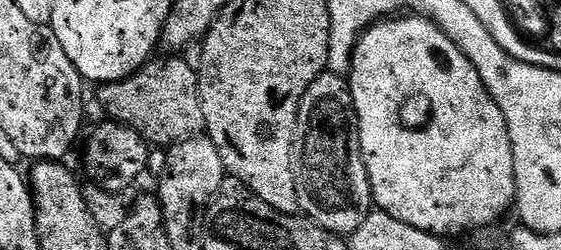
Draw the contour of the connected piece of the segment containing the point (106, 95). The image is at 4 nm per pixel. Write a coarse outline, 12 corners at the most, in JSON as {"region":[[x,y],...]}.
{"region":[[151,60],[97,89],[151,145],[206,128],[195,66]]}

